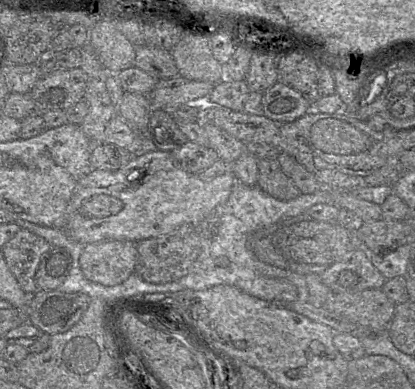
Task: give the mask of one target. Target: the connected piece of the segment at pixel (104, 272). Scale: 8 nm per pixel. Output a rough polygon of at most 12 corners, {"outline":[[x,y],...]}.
{"outline":[[136,243],[85,244],[84,276],[104,286],[135,272]]}

